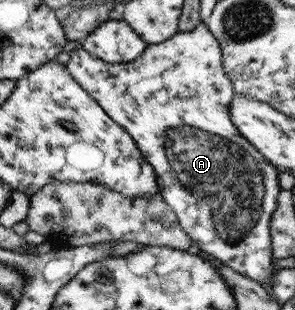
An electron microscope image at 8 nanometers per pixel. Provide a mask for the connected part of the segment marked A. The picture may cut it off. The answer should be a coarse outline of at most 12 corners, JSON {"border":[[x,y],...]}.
{"border":[[203,22],[69,75],[194,250],[271,284],[275,169]]}

